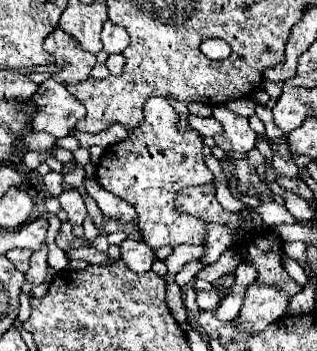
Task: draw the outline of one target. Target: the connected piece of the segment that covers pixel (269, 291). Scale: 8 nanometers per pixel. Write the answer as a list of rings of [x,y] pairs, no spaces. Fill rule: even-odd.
[[[251,285],[245,291],[243,307],[233,323],[241,333],[261,333],[267,325],[285,315],[287,301],[289,299],[279,293],[277,287]]]

